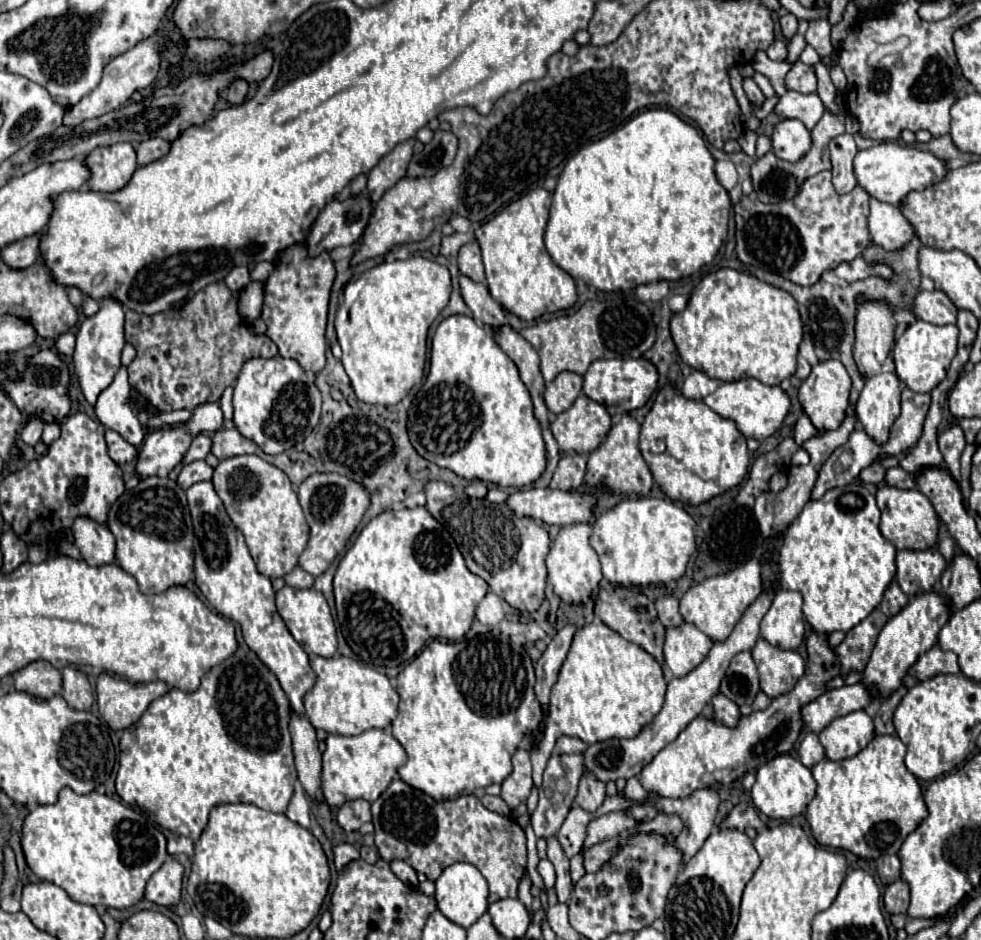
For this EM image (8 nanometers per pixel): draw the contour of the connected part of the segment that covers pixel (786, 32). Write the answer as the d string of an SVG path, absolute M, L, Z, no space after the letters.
M792 13L780 17L780 29L782 29L784 39L792 39L794 33L798 31L798 19L796 19Z

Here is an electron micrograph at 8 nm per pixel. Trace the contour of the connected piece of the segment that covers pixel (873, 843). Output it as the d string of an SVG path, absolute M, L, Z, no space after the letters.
M876 735L866 749L856 757L844 761L822 759L812 767L812 775L818 783L816 797L810 801L806 819L810 829L814 827L814 839L824 847L844 849L864 859L878 859L882 853L898 853L904 839L928 817L928 809L922 797L918 779L904 765L906 745L896 735Z

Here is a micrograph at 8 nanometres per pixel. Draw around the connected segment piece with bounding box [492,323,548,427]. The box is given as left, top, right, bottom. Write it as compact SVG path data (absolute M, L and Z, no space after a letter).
M508 323L494 327L492 329L494 341L500 345L500 349L516 363L516 367L520 369L520 377L524 381L524 385L528 387L530 395L532 395L532 403L534 403L534 415L540 421L542 427L548 425L548 409L544 405L544 379L540 373L540 357L534 351L534 347L520 335L516 333Z

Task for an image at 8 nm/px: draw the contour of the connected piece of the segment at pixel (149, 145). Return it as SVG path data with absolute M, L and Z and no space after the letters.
M154 137L154 139L148 139L148 141L142 141L136 149L138 153L138 165L148 165L160 157L164 157L168 153L170 145L166 141L162 141L160 137Z

